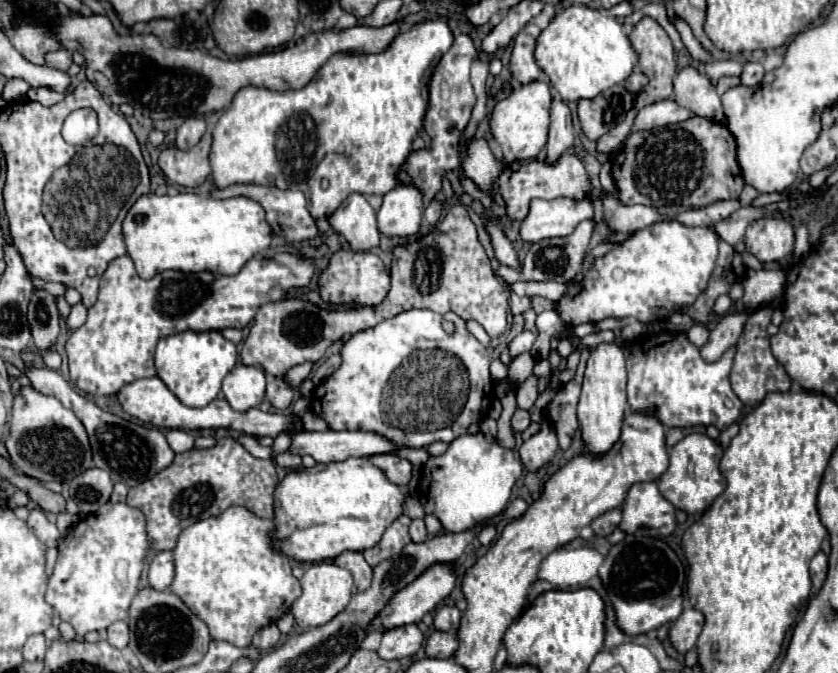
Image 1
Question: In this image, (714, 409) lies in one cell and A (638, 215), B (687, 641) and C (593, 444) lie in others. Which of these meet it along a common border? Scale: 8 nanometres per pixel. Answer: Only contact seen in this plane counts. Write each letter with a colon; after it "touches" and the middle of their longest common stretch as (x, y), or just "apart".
A: apart
B: apart
C: touches (627, 375)

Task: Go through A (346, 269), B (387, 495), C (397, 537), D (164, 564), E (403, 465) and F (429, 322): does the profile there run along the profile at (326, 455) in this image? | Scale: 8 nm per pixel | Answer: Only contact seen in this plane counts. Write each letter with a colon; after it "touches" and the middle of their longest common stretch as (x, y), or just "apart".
A: apart
B: touches (342, 460)
C: apart
D: apart
E: touches (393, 453)
F: touches (378, 434)

